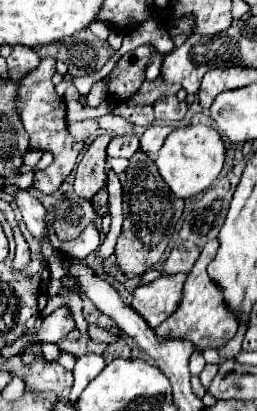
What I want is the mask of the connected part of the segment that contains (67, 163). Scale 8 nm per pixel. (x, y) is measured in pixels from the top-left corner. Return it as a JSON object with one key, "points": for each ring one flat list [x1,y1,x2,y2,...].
{"points":[[43,58,31,74,25,74,17,82,17,102,19,102,17,108,23,128,29,134,29,150,41,150,53,154,53,164,45,172,35,172,33,176,33,188,37,188,41,194,53,194,61,186,61,182,71,174,81,150,85,148,85,142,75,140,67,130,65,102,55,92,55,86,51,82,53,74,55,74,55,60]]}

